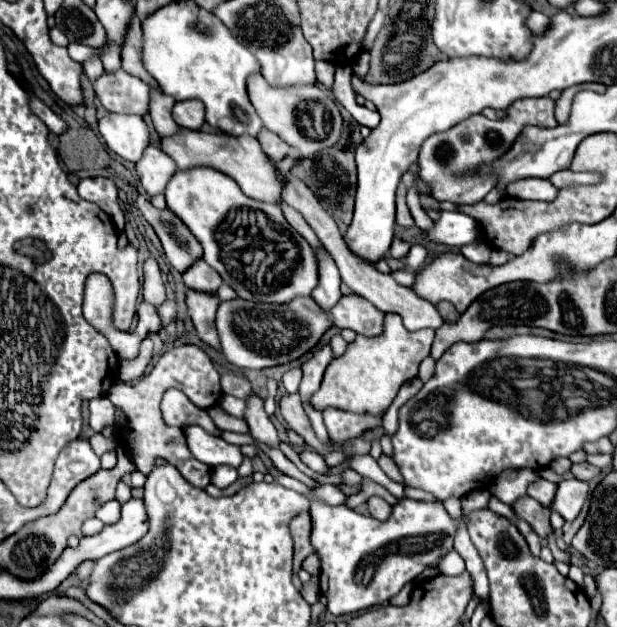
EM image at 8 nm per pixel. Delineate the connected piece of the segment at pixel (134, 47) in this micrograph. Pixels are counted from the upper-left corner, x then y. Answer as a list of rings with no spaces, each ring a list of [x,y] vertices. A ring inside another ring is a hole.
[[[135,16],[133,22],[131,22],[131,28],[127,32],[127,40],[125,40],[125,46],[123,46],[123,52],[121,52],[121,60],[123,60],[123,70],[133,74],[133,76],[139,76],[143,82],[147,82],[153,90],[159,90],[159,84],[155,82],[155,78],[143,68],[143,30],[141,30],[141,24],[139,24],[139,18]]]

